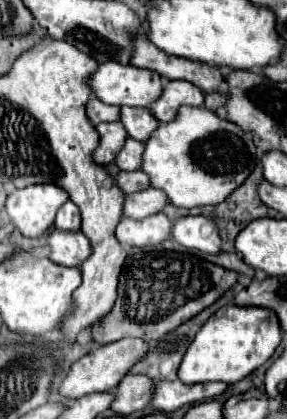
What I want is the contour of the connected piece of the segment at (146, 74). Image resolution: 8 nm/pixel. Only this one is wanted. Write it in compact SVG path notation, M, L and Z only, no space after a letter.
M114 60L102 64L90 78L94 94L104 104L150 108L164 90L158 72L142 70L132 64L122 66Z

